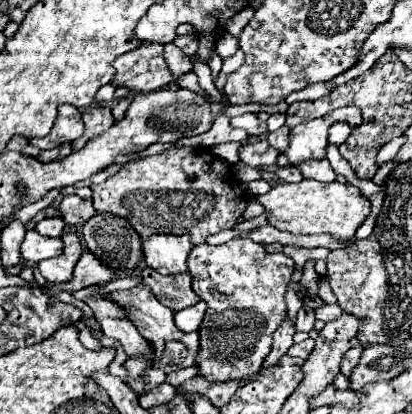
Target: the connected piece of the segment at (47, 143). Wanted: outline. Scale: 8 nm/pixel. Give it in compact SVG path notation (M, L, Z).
M62 104L58 108L58 118L56 118L50 134L44 138L32 138L30 144L38 146L40 150L50 150L64 142L74 142L76 138L82 136L82 132L84 132L84 124L82 124L78 108L70 106L70 104Z

